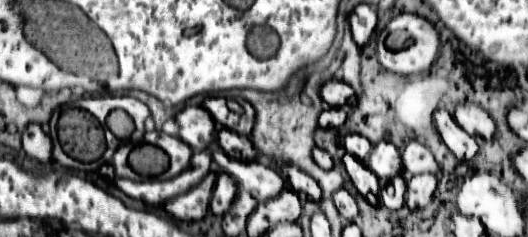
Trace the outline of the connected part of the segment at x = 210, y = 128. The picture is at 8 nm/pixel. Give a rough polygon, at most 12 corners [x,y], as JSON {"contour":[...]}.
{"contour":[[204,107],[178,117],[180,139],[204,151],[216,141],[216,121]]}

